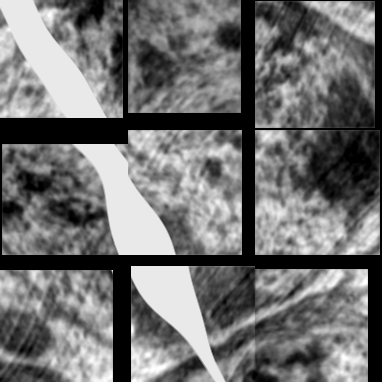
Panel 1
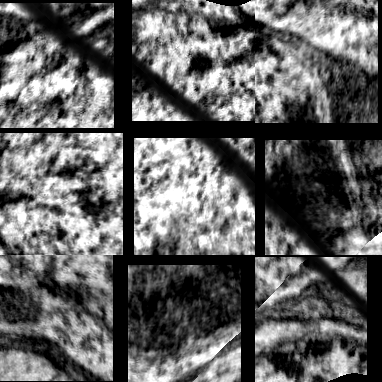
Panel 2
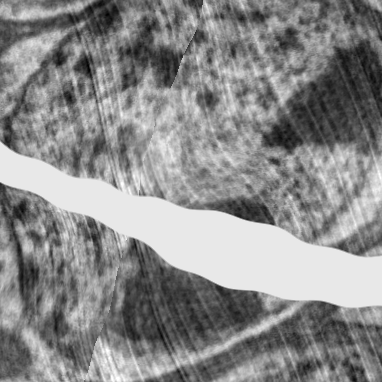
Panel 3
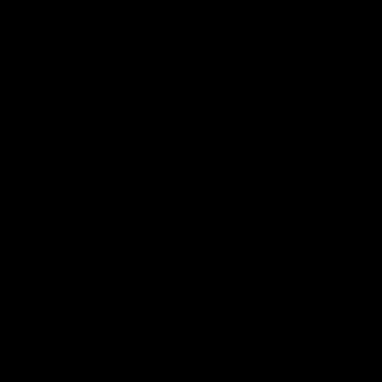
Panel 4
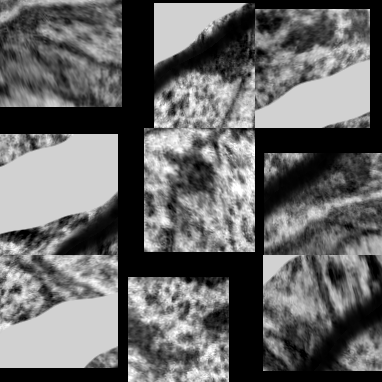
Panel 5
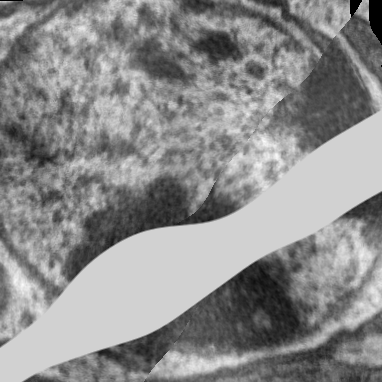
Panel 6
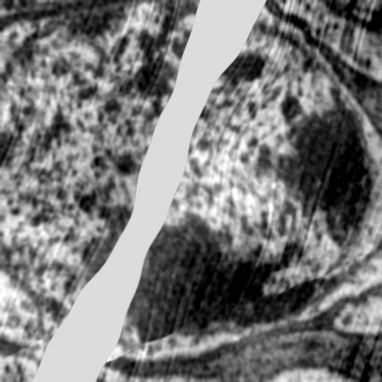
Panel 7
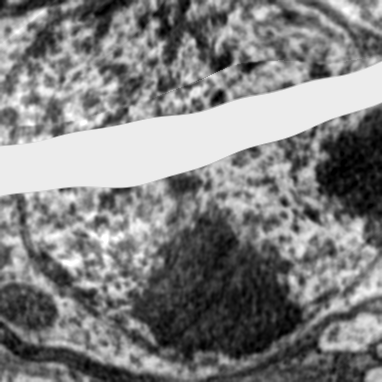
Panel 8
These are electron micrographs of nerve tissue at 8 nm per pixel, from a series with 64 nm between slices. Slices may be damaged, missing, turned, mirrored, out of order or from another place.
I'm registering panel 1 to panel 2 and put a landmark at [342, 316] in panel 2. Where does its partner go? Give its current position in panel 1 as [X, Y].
[343, 322]

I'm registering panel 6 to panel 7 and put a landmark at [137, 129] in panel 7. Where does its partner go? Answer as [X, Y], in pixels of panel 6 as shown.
[151, 113]

